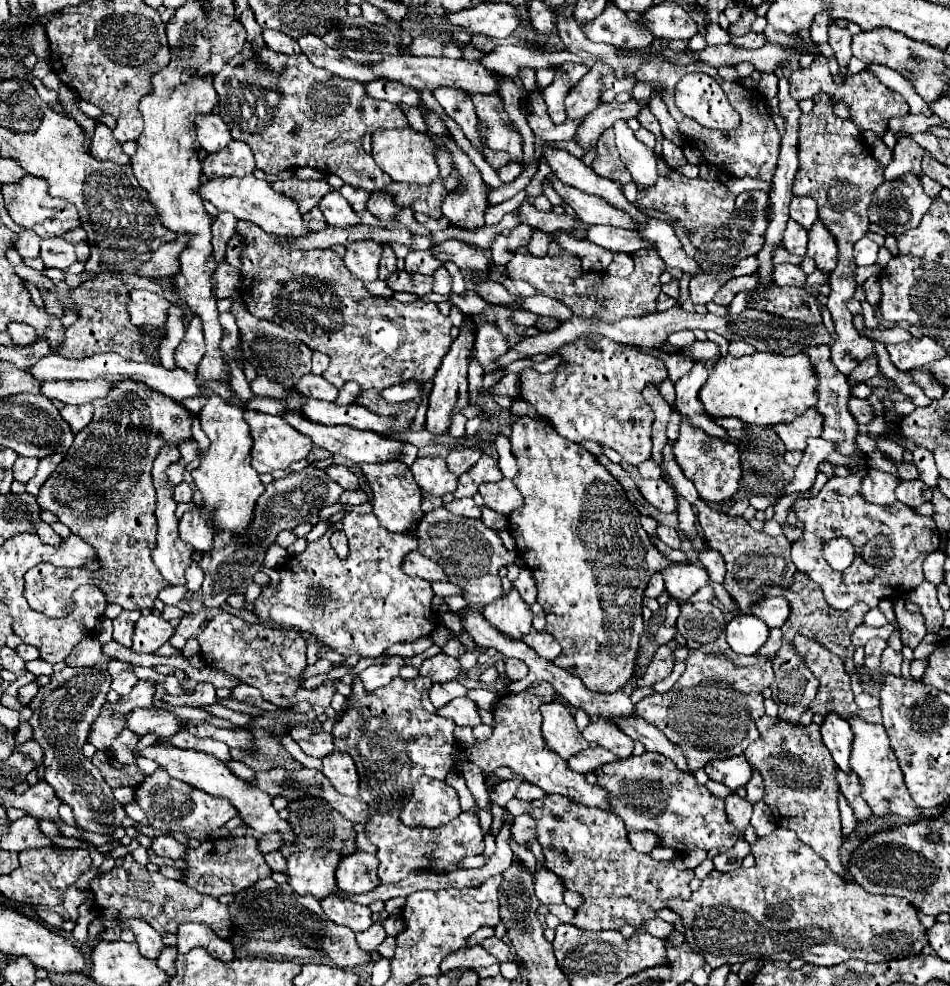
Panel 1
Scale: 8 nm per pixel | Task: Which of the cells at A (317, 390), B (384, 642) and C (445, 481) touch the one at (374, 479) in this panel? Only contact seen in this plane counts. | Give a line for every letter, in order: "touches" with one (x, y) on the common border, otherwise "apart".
A: apart
B: touches (390, 530)
C: touches (415, 479)

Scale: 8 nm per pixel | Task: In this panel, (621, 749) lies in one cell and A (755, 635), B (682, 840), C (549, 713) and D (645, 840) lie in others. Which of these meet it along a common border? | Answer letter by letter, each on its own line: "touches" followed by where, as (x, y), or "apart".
A: apart
B: touches (624, 758)
C: touches (586, 740)
D: apart

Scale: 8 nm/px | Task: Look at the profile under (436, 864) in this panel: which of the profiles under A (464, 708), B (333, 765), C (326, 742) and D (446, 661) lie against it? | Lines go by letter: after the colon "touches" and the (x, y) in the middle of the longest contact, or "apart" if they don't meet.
A: touches (447, 718)
B: touches (355, 766)
C: touches (333, 739)
D: touches (426, 677)

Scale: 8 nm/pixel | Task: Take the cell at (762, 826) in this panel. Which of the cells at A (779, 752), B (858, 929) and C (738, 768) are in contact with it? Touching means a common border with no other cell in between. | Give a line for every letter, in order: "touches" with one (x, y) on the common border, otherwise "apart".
A: touches (770, 811)
B: touches (768, 834)
C: apart

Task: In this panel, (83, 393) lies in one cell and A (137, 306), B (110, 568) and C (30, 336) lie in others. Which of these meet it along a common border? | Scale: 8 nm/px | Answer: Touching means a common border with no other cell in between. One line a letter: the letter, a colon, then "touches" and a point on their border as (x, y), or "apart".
A: apart
B: touches (104, 396)
C: apart

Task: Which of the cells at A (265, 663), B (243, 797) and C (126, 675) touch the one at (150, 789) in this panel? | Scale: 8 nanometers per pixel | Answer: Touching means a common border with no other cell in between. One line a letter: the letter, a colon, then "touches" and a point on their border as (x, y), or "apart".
A: apart
B: touches (200, 789)
C: apart

